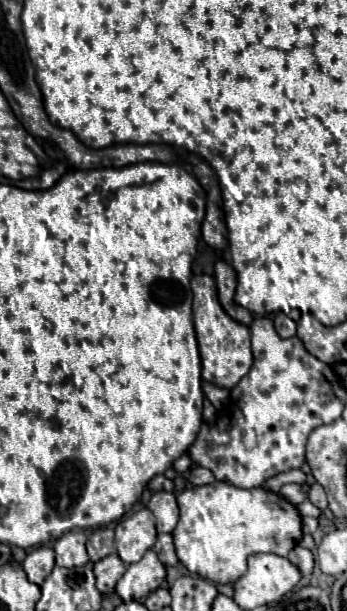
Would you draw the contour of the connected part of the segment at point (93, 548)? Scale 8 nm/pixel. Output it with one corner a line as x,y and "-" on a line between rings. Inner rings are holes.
98,528
88,536
88,556
92,562
102,560
104,556
114,552
114,530
112,528

